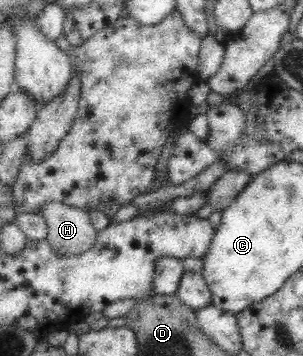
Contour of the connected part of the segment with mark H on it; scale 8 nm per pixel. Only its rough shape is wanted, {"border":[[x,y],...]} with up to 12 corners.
{"border":[[48,202],[40,214],[54,253],[80,254],[98,230],[88,211]]}

